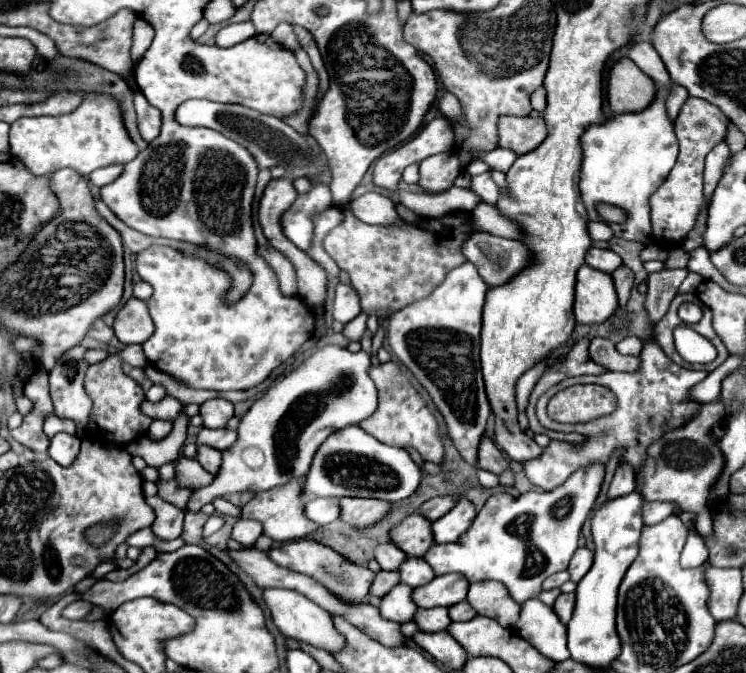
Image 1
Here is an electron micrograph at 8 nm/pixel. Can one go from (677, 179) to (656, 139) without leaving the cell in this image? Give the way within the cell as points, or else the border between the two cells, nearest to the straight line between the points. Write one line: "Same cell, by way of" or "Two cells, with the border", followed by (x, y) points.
Two cells, with the border (653, 243), (649, 199), (665, 182), (678, 157), (678, 141), (677, 136), (674, 134), (674, 122)

